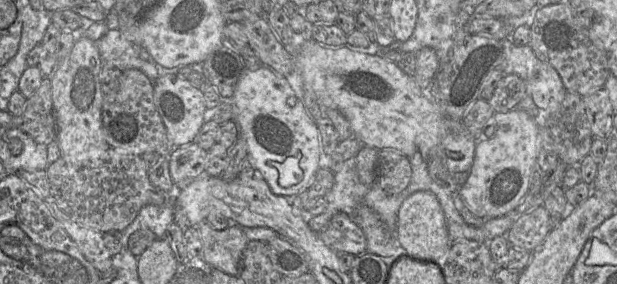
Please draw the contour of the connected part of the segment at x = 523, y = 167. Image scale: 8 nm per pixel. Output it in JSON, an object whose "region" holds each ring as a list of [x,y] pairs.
{"region":[[[520,109],[495,112],[495,134],[476,143],[475,157],[469,169],[469,177],[460,188],[464,203],[482,218],[495,218],[513,211],[528,190],[530,177],[537,165],[540,125],[536,118]]]}

